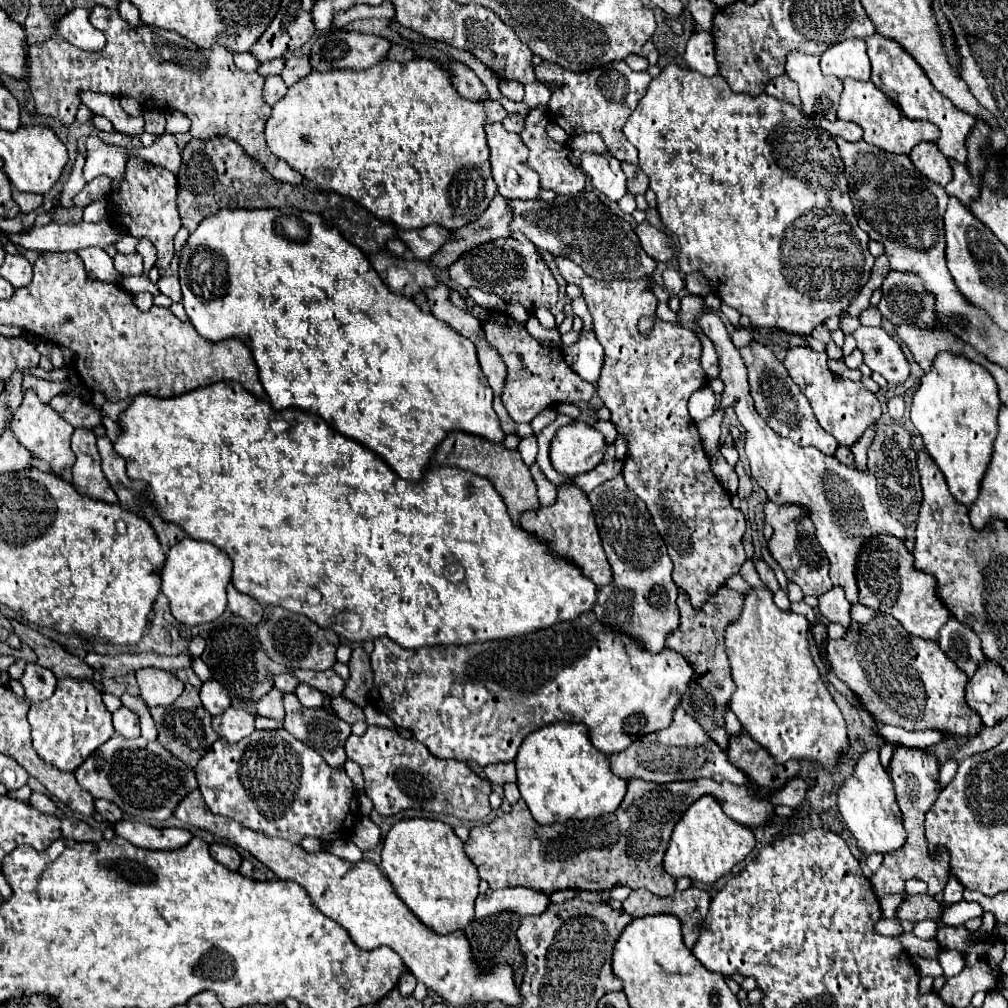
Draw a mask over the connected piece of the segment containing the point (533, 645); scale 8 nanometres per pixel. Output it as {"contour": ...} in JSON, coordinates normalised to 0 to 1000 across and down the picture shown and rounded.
{"contour":[[[575,609],[569,617],[554,617],[530,629],[462,641],[421,641],[403,645],[385,631],[379,631],[371,635],[367,657],[371,665],[367,694],[375,704],[393,720],[407,724],[429,750],[472,756],[478,762],[490,756],[508,756],[518,734],[526,726],[558,714],[579,718],[591,744],[599,748],[615,746],[631,732],[663,722],[667,704],[687,675],[687,663],[677,649],[663,643],[653,649],[637,645],[627,633],[597,621],[585,609]]]}

